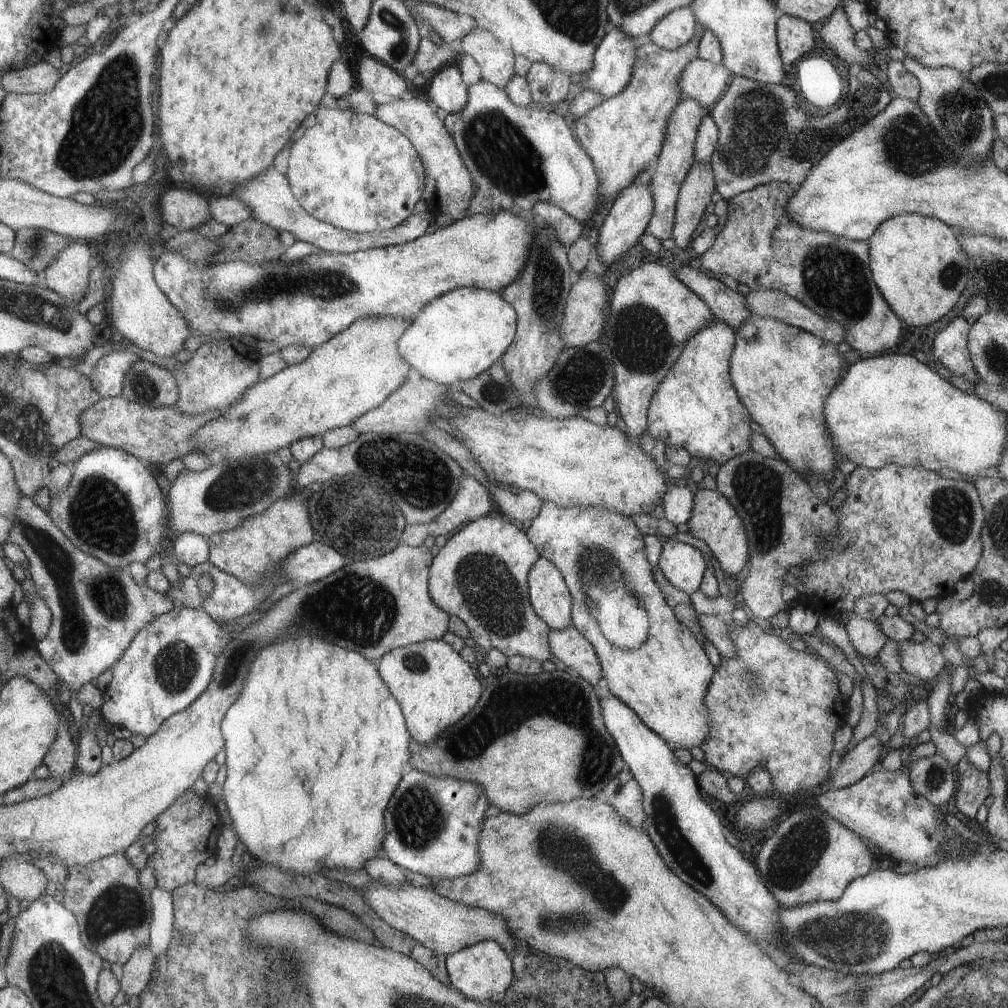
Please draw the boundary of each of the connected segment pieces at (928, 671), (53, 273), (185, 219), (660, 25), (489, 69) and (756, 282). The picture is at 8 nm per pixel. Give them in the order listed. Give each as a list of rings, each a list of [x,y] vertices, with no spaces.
[[[909,638],[897,642],[897,648],[900,668],[922,681],[933,683],[945,672],[940,648],[929,639],[916,643]]]
[[[72,240],[46,268],[45,281],[65,299],[80,303],[88,294],[93,269],[91,248],[84,241]]]
[[[182,184],[167,188],[160,196],[161,220],[179,231],[187,231],[210,218],[208,200]]]
[[[685,5],[681,8],[673,9],[664,17],[661,17],[654,28],[643,38],[641,43],[653,43],[655,46],[665,50],[678,49],[694,36],[694,26],[696,18],[692,13],[692,8]]]
[[[481,28],[471,29],[465,37],[461,38],[458,49],[461,54],[469,54],[480,66],[483,81],[490,82],[496,87],[502,87],[514,76],[515,54],[509,47],[504,47],[492,34]]]
[[[773,181],[753,189],[737,193],[726,200],[727,220],[715,241],[702,255],[696,265],[711,276],[727,274],[735,282],[745,284],[750,291],[773,289],[810,307],[815,314],[824,319],[841,323],[846,328],[843,347],[848,346],[863,352],[877,354],[885,352],[897,344],[897,334],[901,332],[901,322],[874,285],[870,271],[869,246],[866,240],[858,241],[829,234],[823,231],[807,230],[790,219],[786,205],[790,196],[795,194],[797,186]]]

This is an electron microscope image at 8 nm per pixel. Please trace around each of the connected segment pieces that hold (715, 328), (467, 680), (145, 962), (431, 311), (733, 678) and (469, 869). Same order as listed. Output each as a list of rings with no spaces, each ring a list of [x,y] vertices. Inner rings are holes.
[[[714,316],[713,323],[688,339],[678,360],[674,362],[671,370],[656,387],[646,410],[646,430],[651,436],[662,440],[664,446],[684,448],[694,461],[707,462],[709,460],[708,465],[715,463],[721,466],[736,454],[751,449],[748,445],[748,438],[751,434],[750,415],[738,397],[730,378],[729,360],[734,350],[735,340],[734,330]]]
[[[442,638],[419,641],[405,645],[404,647],[393,649],[385,654],[382,654],[382,656],[377,659],[377,662],[378,663],[376,665],[378,666],[379,676],[382,678],[382,681],[386,683],[386,687],[390,693],[394,695],[394,699],[401,707],[402,714],[406,721],[406,726],[411,733],[411,738],[417,742],[421,742],[421,744],[431,744],[431,742],[434,742],[441,734],[443,734],[445,730],[449,729],[451,725],[459,722],[459,720],[465,717],[466,714],[474,708],[478,702],[478,698],[482,694],[481,684],[479,684],[479,680],[477,680],[477,676],[475,676],[476,672],[471,674],[471,666],[469,666],[469,664],[467,664],[467,662],[460,657],[460,654],[457,654],[451,646],[445,644]]]
[[[139,945],[134,948],[127,962],[123,965],[124,977],[122,988],[125,996],[138,996],[146,987],[153,970],[154,956],[147,945]]]
[[[473,287],[450,290],[434,298],[412,320],[397,342],[399,354],[411,366],[412,371],[443,386],[457,388],[462,380],[473,378],[499,360],[516,331],[516,312],[499,293]]]
[[[751,616],[746,624],[737,626],[737,624],[727,619],[729,627],[729,638],[732,640],[735,647],[734,657],[720,656],[719,665],[715,666],[715,672],[711,675],[710,686],[706,690],[705,705],[708,710],[708,736],[705,741],[699,746],[703,751],[704,762],[707,762],[709,768],[713,768],[726,776],[738,776],[746,778],[752,770],[759,770],[759,766],[763,766],[765,762],[765,769],[769,771],[772,778],[772,788],[775,792],[779,792],[782,798],[795,797],[798,793],[810,789],[815,786],[820,786],[824,780],[827,780],[827,760],[829,760],[829,752],[831,752],[831,736],[833,730],[839,726],[839,722],[843,720],[846,715],[847,704],[841,698],[841,692],[837,688],[837,678],[833,674],[833,670],[819,660],[819,656],[812,650],[806,649],[804,651],[796,651],[791,649],[785,642],[777,635],[773,634],[772,630],[763,627],[761,623],[755,621]]]
[[[409,769],[395,788],[391,806],[387,806],[383,852],[393,864],[431,880],[467,877],[480,868],[477,844],[487,806],[479,783]]]

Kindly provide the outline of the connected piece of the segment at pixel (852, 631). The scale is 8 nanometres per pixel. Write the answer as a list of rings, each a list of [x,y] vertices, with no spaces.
[[[856,615],[844,624],[849,642],[859,656],[873,659],[888,640],[878,626],[876,620],[864,619]]]

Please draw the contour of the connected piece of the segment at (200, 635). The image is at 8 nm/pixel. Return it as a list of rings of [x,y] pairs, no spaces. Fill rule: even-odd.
[[[201,607],[171,608],[147,623],[127,646],[127,652],[112,669],[112,680],[103,692],[101,711],[104,720],[114,727],[123,727],[144,737],[153,734],[171,715],[186,709],[209,685],[214,674],[215,657],[227,646],[230,638]]]

